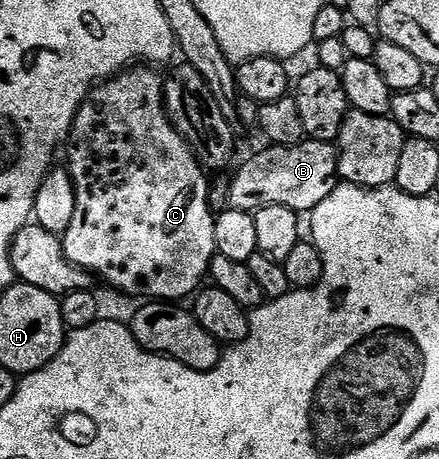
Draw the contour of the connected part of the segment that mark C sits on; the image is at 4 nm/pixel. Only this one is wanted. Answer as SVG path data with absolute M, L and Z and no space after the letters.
M134 65L127 67L123 71L118 71L116 75L109 76L108 79L96 84L93 90L90 91L89 96L81 102L81 108L77 111L77 116L73 119L73 129L67 136L67 147L69 143L69 164L67 170L70 177L73 179L73 192L75 193L75 213L71 217L71 225L67 228L63 236L63 246L65 248L65 255L77 267L81 267L84 271L88 271L90 276L101 279L106 279L111 286L117 291L122 291L125 295L142 295L140 298L145 301L185 301L190 298L202 286L201 278L204 280L209 273L209 262L212 261L214 255L217 254L217 246L215 245L215 233L213 232L213 221L215 218L214 212L209 212L209 183L206 172L203 170L197 158L193 155L193 150L190 149L185 138L178 133L173 122L169 120L169 113L165 109L165 88L163 86L162 76L156 75L154 68L149 65Z

